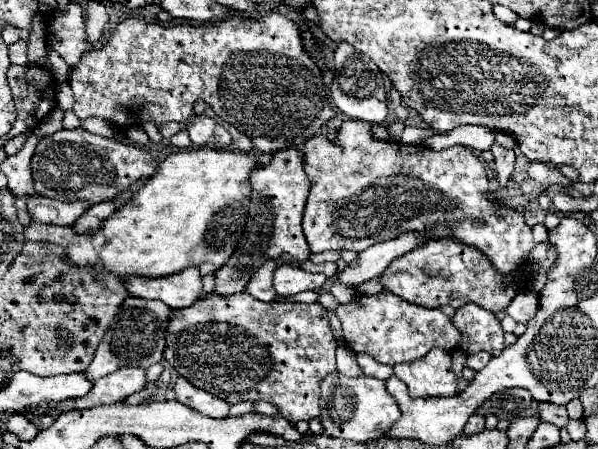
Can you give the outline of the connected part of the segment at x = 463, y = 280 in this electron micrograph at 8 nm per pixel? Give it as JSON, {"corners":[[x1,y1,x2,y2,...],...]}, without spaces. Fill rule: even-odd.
{"corners":[[451,237,429,241,423,247,417,247,415,251,409,251,407,255,391,261,391,267,387,267,387,271,379,277,379,281,385,291,399,295,401,299,413,305,421,305,421,307,451,305,459,309,465,303,473,301,493,313,503,311,511,303,511,299,521,289,525,289,523,271,501,275,491,267,491,263,487,263,483,253]]}

